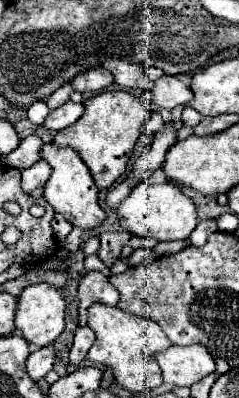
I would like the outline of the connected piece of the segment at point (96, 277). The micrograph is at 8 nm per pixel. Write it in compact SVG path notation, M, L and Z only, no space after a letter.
M86 272L86 276L80 280L80 286L78 286L78 298L80 298L78 324L86 326L88 308L94 302L116 306L118 304L118 290L110 284L108 276L104 276L102 272Z

